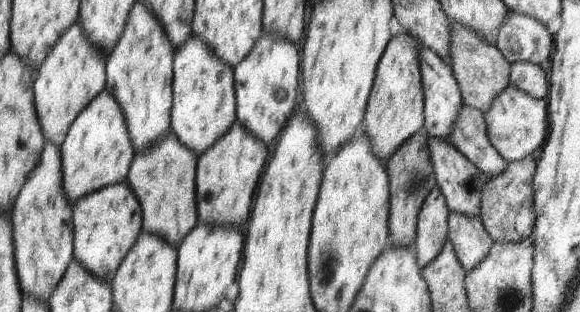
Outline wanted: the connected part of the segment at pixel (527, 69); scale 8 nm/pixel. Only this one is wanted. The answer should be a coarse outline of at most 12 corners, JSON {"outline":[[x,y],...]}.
{"outline":[[512,62],[509,83],[537,100],[547,97],[545,66]]}

